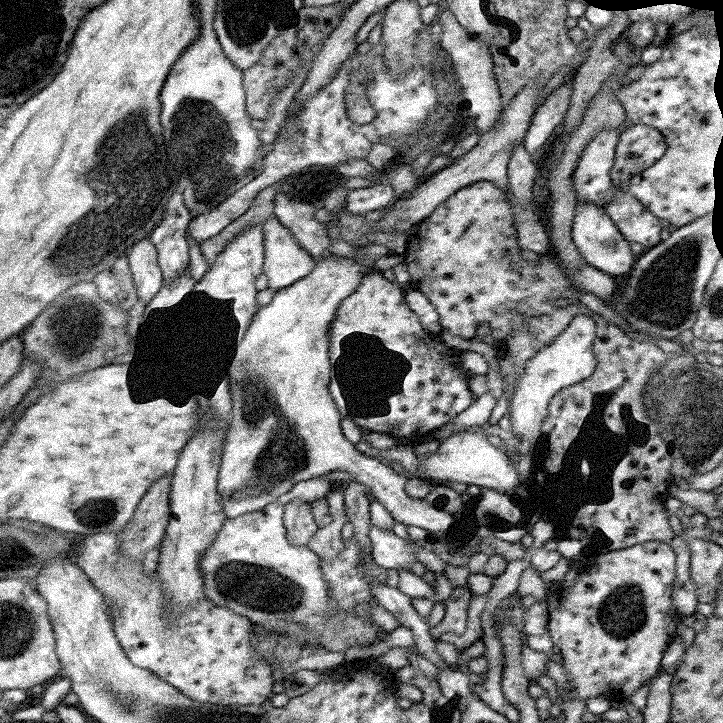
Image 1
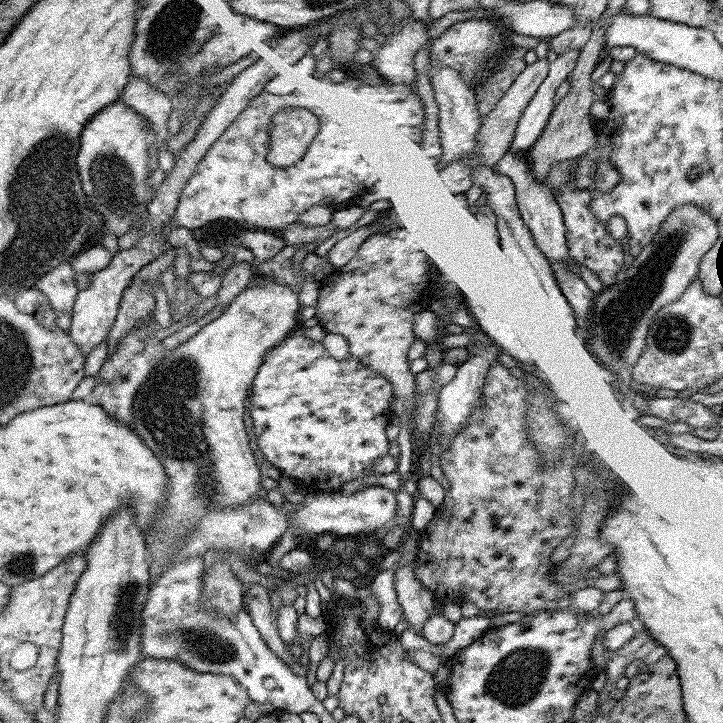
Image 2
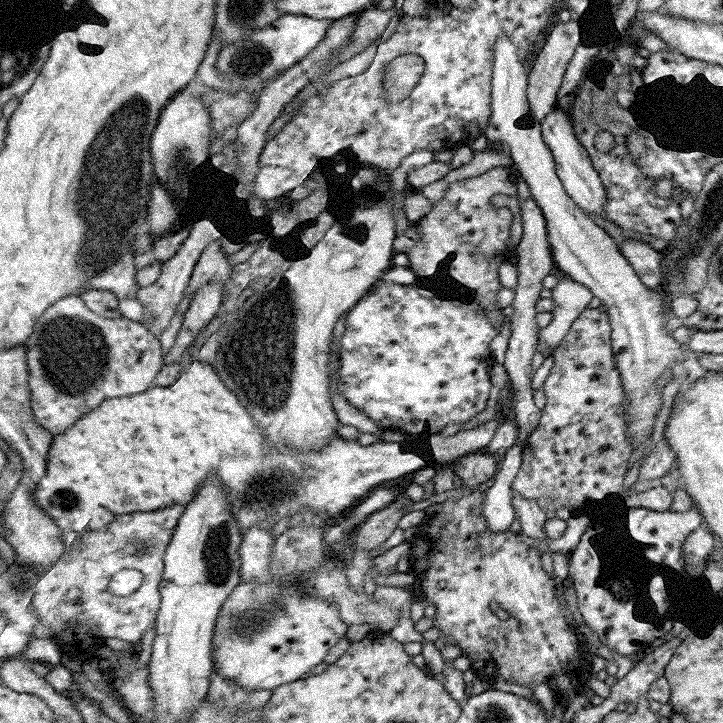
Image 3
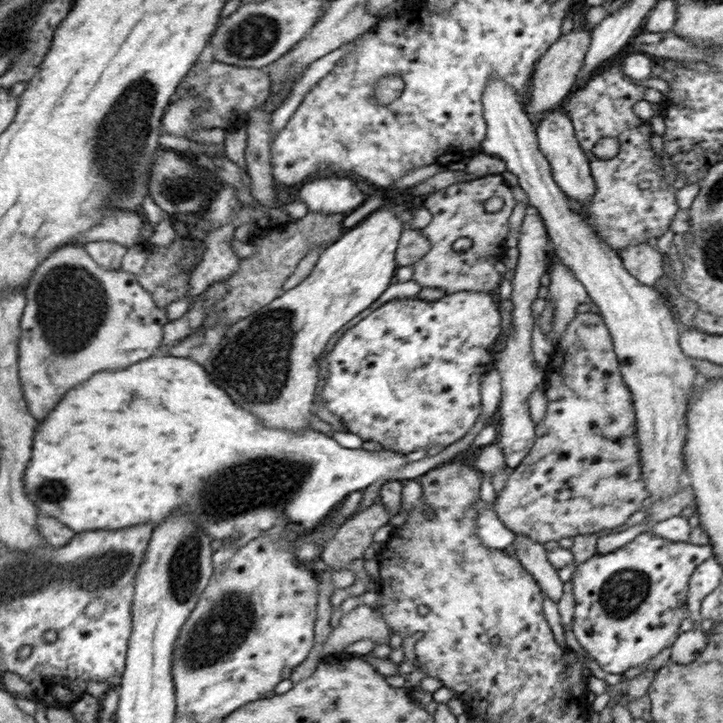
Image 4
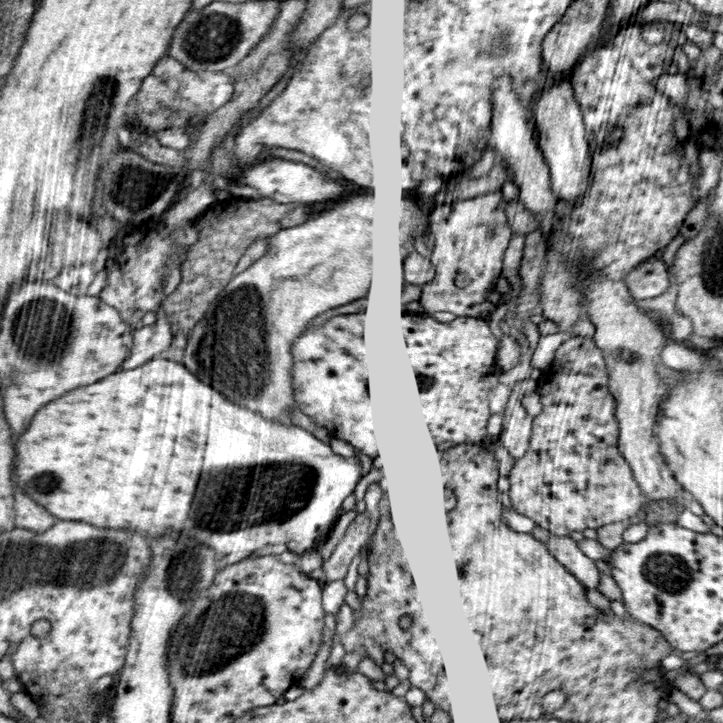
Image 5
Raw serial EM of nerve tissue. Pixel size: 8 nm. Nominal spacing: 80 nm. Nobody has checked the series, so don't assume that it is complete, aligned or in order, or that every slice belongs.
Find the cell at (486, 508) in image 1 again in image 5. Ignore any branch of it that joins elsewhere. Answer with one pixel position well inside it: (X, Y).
(566, 550)

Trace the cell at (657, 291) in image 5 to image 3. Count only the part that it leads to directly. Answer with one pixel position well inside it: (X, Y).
(646, 260)

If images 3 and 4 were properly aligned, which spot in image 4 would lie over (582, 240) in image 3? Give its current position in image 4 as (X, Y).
(577, 237)

